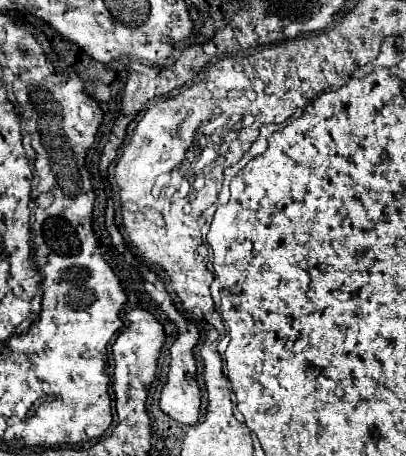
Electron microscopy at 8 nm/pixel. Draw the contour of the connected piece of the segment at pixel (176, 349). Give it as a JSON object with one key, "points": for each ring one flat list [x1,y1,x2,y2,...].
{"points":[[184,320,178,328,180,328,180,336,176,338,174,346,170,348,170,354,172,354,170,374,168,374,168,384,164,386,162,396,160,396,160,408,170,418,190,426,190,424,196,424,198,418,200,418,200,388,198,388,198,382,194,380,194,376,196,376,196,358,194,358,194,352,192,352,194,346,200,340,200,334,198,334,198,328,188,320]]}

